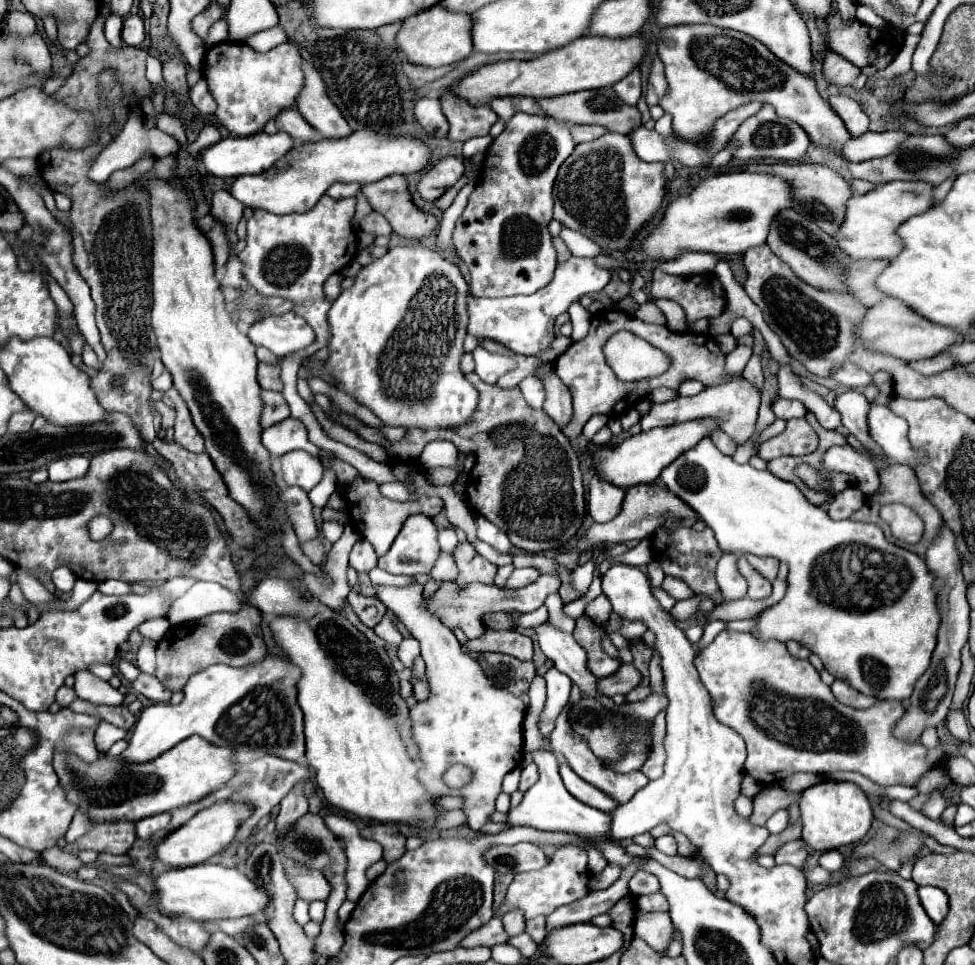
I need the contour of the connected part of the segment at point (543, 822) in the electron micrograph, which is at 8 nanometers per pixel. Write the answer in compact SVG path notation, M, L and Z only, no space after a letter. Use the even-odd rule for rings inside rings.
M531 752L531 756L533 756L533 762L539 766L539 782L533 784L525 792L519 806L515 806L515 808L511 808L507 812L507 824L511 824L511 826L533 826L537 830L549 830L549 832L573 832L573 834L579 834L579 836L591 840L591 844L597 850L601 850L609 862L615 862L615 864L619 864L623 868L629 862L637 860L637 858L625 854L625 848L621 848L617 844L611 844L613 840L607 838L607 832L609 832L609 826L611 826L609 814L579 802L577 798L573 798L567 792L567 788L563 786L561 776L559 776L557 758L551 752Z

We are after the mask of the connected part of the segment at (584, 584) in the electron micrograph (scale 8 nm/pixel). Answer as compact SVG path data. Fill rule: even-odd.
M589 560L583 566L577 566L571 574L571 586L579 592L579 598L583 598L591 586L593 580L593 570L595 570L595 562Z

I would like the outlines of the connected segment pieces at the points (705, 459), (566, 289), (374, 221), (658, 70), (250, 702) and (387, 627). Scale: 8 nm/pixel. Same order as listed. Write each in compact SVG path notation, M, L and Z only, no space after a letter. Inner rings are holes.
M711 438L683 452L683 456L671 462L659 478L715 532L715 540L723 554L753 554L787 560L787 594L781 602L755 618L757 628L751 630L751 634L761 640L797 640L819 654L825 668L835 678L849 680L849 684L863 694L879 696L881 700L905 700L911 696L915 680L931 664L941 624L937 592L933 588L935 574L921 556L887 542L877 524L831 520L829 514L821 506L811 504L793 482L779 480L771 472L755 470L749 464L737 464L731 456L721 454ZM831 556L841 556L841 560L833 562Z
M575 258L557 264L553 280L529 296L509 296L509 298L471 298L469 302L469 334L483 338L493 338L503 342L515 354L537 356L547 350L555 340L555 320L559 314L577 302L585 294L597 294L609 282L611 272L599 268L593 258Z
M371 212L363 224L361 224L361 230L363 232L369 232L373 236L391 236L393 234L393 228L387 224L387 220L379 214L379 212Z
M653 58L653 66L651 66L651 76L649 76L649 86L647 86L647 104L655 106L659 104L659 100L669 92L669 84L667 78L663 74L663 62L659 58Z
M271 656L247 668L211 666L191 676L179 706L151 704L143 708L133 726L129 746L123 750L121 760L127 764L145 764L171 750L181 740L197 734L219 746L231 748L265 748L267 754L301 762L305 758L303 712L297 704L295 680L299 668L281 656ZM285 716L289 716L291 736L285 742Z
M387 612L385 618L375 626L374 631L379 638L383 638L383 640L387 642L387 650L389 650L389 652L395 652L397 646L399 646L399 642L403 640L401 632L393 626L393 622L391 622L391 614L389 614L389 612Z

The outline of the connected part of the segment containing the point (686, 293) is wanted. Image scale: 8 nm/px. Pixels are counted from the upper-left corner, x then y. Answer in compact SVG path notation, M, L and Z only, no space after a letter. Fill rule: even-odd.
M653 270L651 295L653 299L683 302L688 326L699 318L717 318L725 308L725 292L715 274L674 276Z

